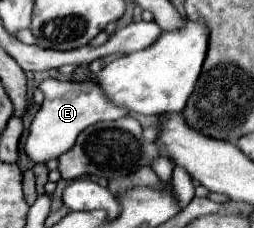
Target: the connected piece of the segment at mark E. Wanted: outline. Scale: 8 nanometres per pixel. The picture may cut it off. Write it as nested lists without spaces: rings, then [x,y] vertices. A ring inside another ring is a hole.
[[[45,79],[39,83],[39,91],[43,91],[45,101],[35,113],[29,129],[29,137],[25,141],[25,153],[33,163],[47,163],[51,159],[61,157],[65,151],[69,151],[75,145],[77,135],[87,129],[89,125],[97,121],[115,121],[127,115],[127,111],[111,105],[109,99],[105,99],[99,85],[93,81],[73,83],[73,81],[57,81],[57,79]]]

